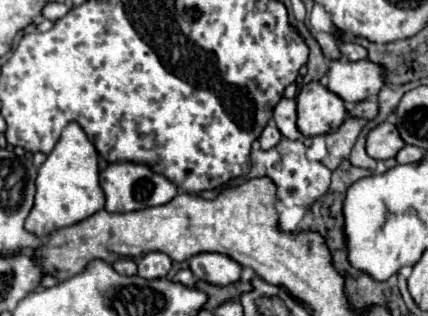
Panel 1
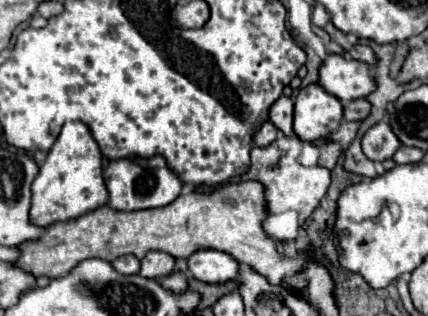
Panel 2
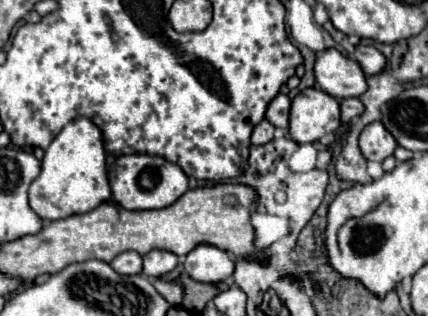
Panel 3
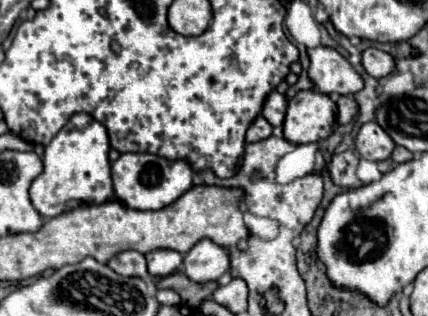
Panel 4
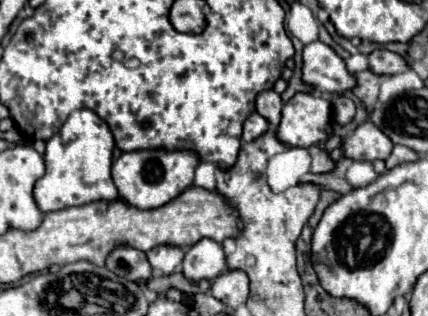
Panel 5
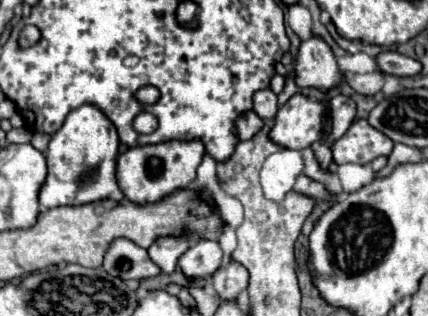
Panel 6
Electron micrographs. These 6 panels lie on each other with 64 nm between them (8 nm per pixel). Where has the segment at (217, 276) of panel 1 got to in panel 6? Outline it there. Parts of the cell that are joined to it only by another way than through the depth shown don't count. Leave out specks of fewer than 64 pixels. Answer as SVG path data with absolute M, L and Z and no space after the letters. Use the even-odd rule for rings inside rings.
M196 240L194 246L190 246L180 256L178 266L182 268L188 280L204 278L204 276L212 276L220 268L222 256L224 256L222 248L216 240Z

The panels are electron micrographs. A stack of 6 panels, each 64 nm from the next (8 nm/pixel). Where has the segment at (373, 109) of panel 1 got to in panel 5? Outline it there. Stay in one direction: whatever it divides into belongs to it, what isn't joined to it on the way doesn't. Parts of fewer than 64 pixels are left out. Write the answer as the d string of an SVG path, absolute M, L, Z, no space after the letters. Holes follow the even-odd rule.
M338 96L338 98L332 102L332 108L334 108L334 120L336 120L340 126L348 124L348 122L354 118L354 114L356 114L356 106L354 106L354 102L352 102L348 96Z

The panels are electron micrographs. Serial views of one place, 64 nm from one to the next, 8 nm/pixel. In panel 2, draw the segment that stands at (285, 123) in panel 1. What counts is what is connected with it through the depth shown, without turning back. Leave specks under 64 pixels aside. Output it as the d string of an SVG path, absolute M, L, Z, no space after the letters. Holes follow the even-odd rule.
M280 96L276 100L276 104L272 104L272 108L270 108L270 122L278 130L282 130L284 136L294 136L292 120L294 120L294 102L292 102L292 98Z

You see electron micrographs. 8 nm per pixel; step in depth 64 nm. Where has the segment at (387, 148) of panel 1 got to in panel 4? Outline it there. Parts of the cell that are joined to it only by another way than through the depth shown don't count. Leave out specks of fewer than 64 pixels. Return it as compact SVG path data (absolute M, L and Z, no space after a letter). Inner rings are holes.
M376 122L364 124L354 140L354 148L358 150L360 158L374 160L374 162L390 158L394 146L396 144L392 144L392 138Z

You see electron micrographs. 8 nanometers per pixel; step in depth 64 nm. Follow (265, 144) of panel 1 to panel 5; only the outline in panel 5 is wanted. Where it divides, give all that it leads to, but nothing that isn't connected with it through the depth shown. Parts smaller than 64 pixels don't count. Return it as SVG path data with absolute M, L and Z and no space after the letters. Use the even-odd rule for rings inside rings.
M254 112L254 114L244 122L244 134L242 134L242 138L244 138L246 142L250 142L250 140L260 138L266 130L268 130L268 122L266 122L258 112Z

